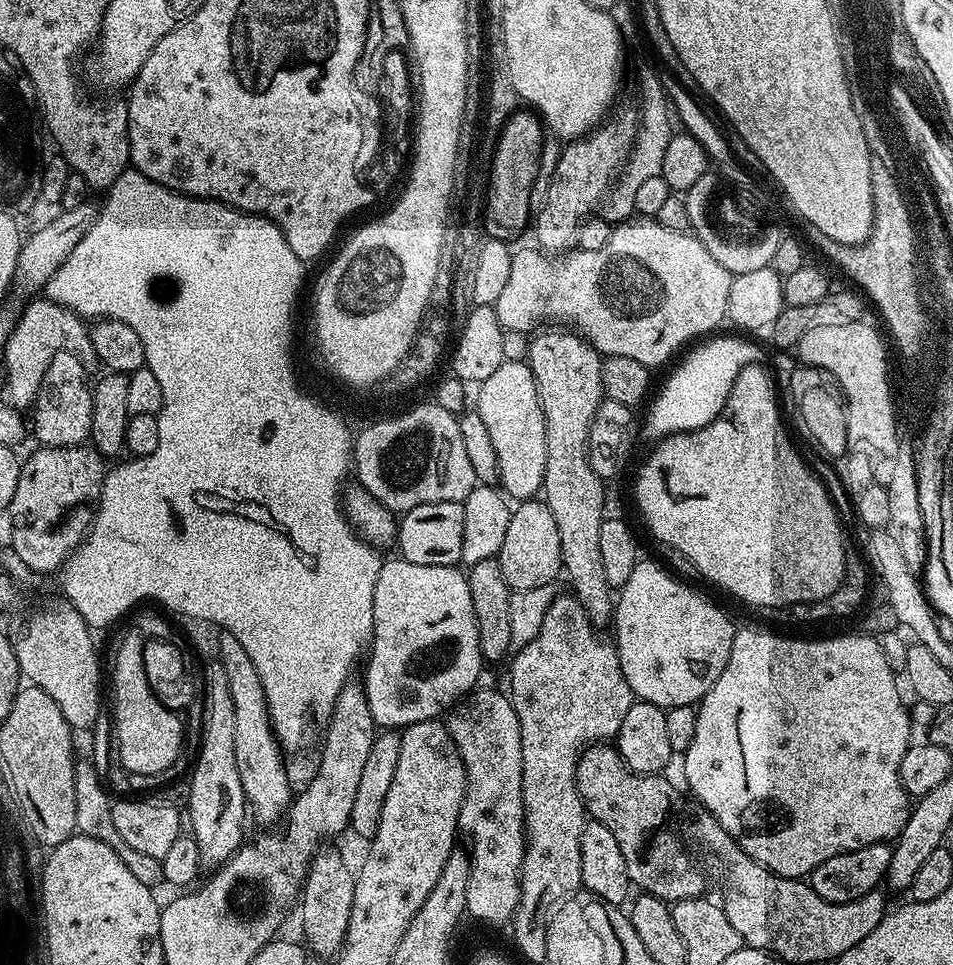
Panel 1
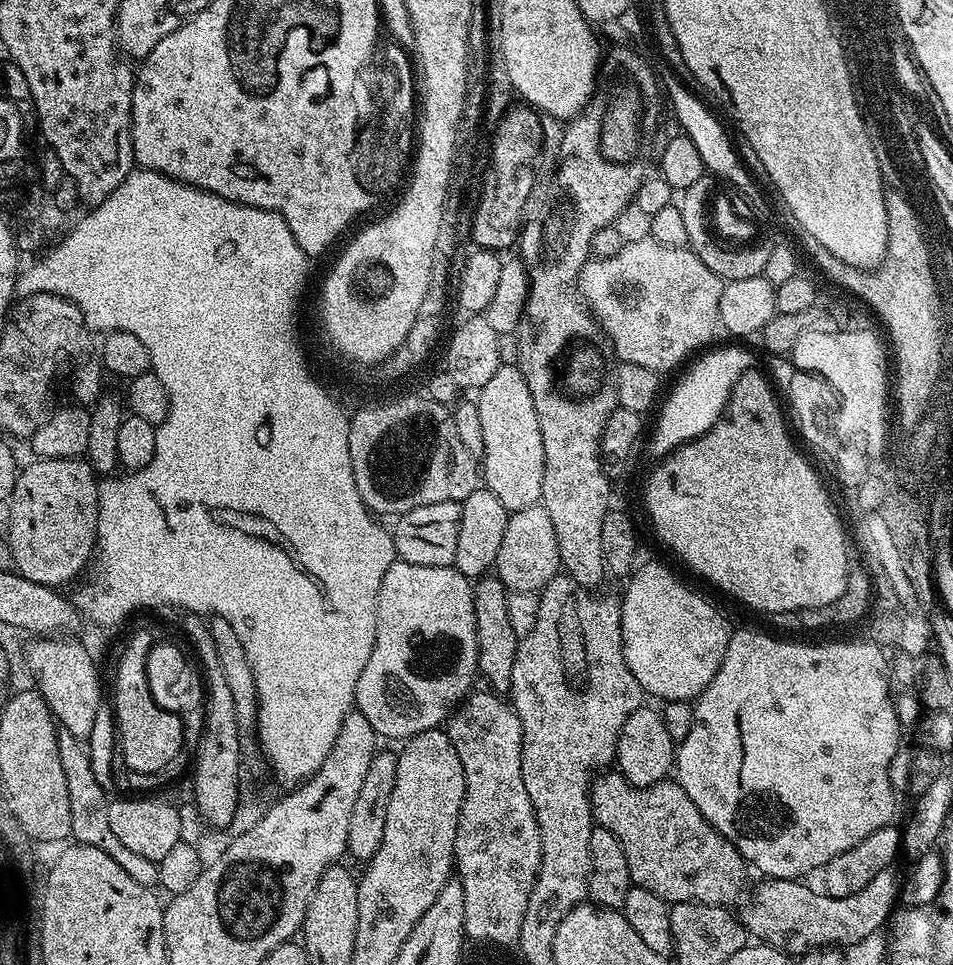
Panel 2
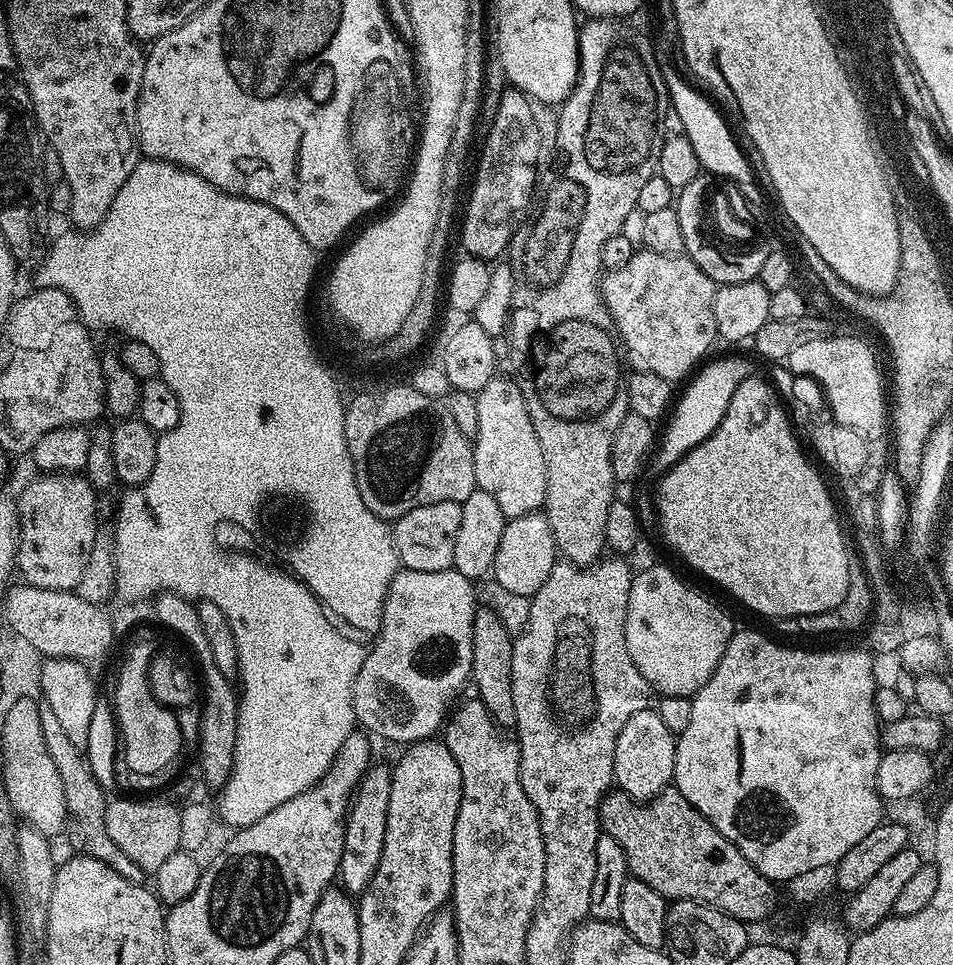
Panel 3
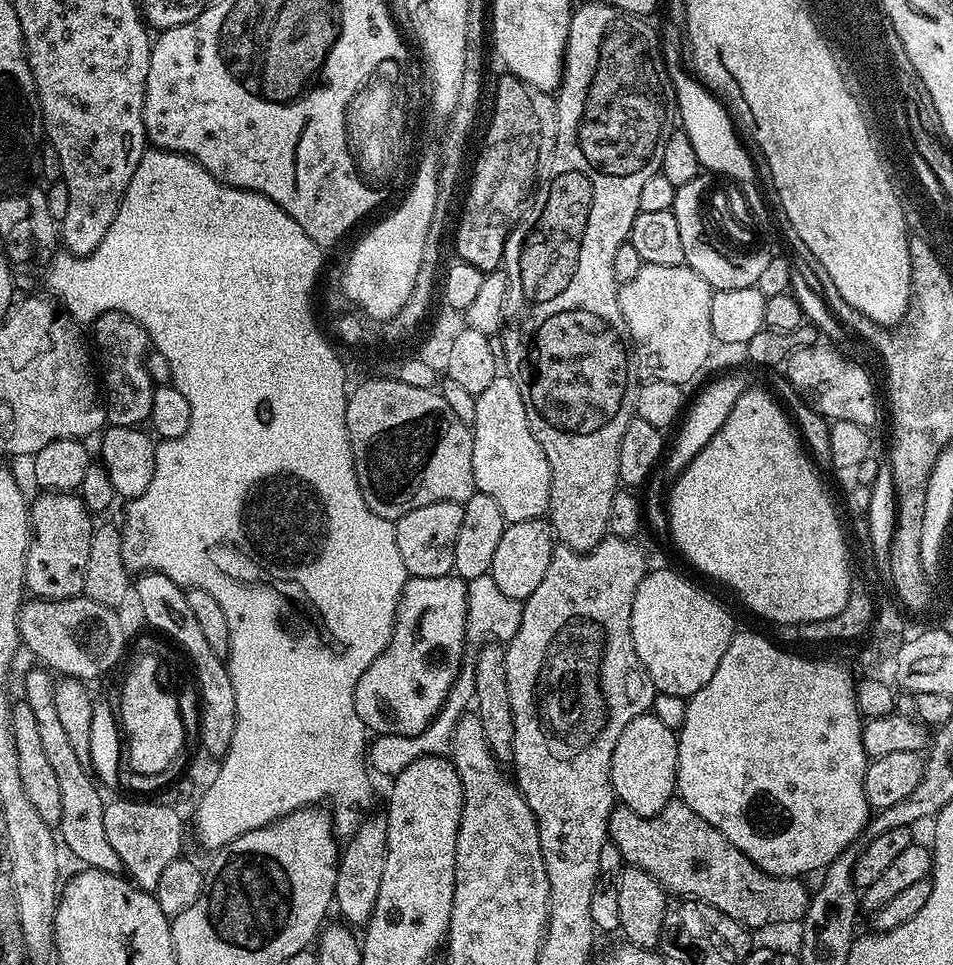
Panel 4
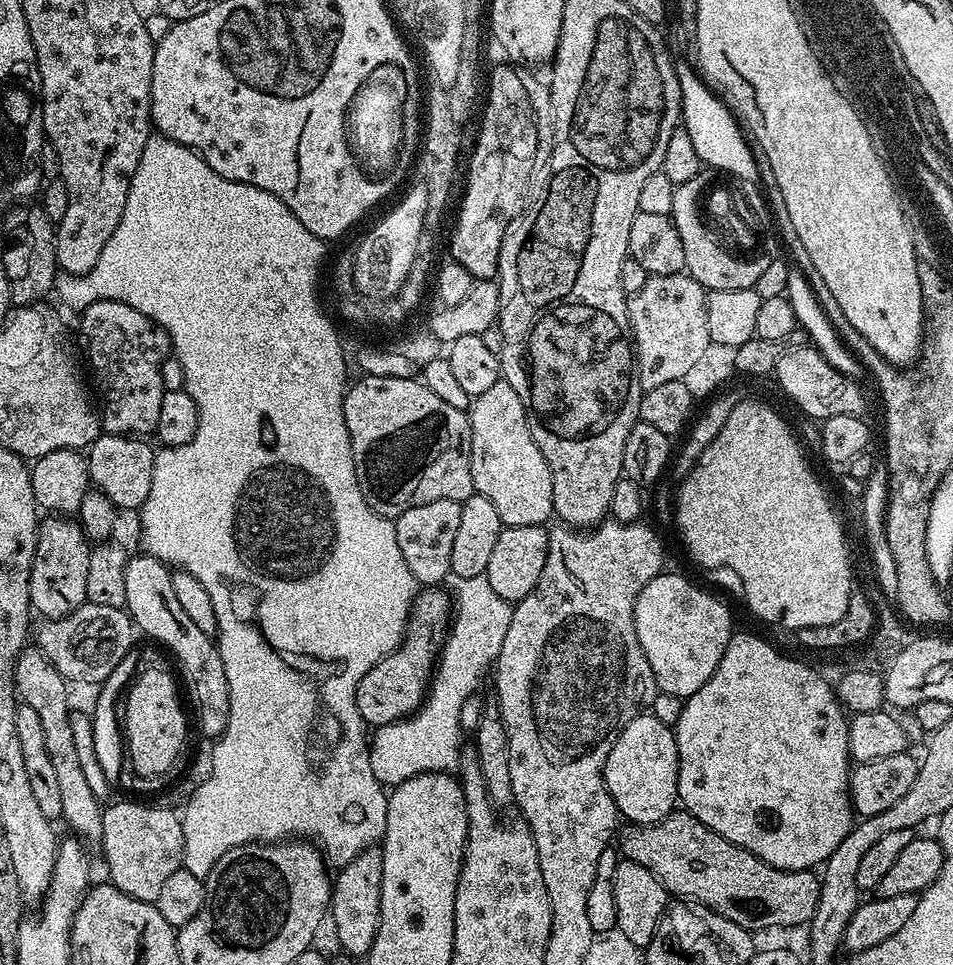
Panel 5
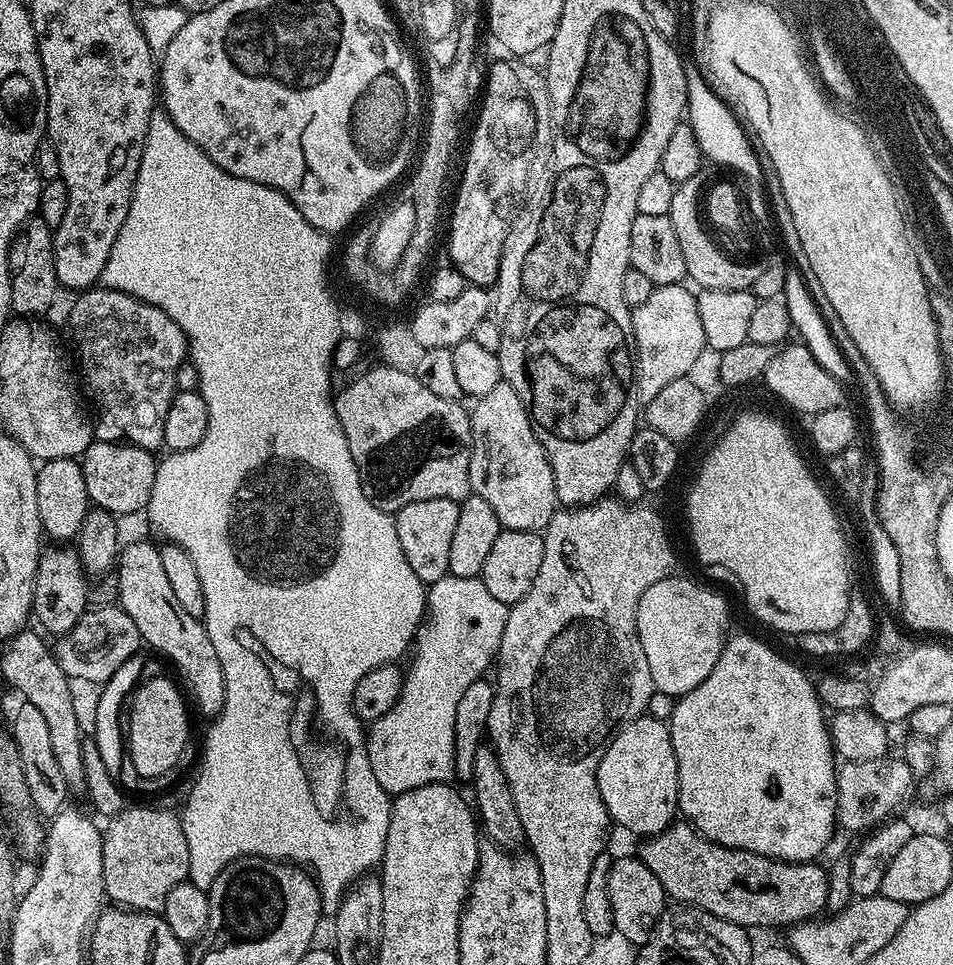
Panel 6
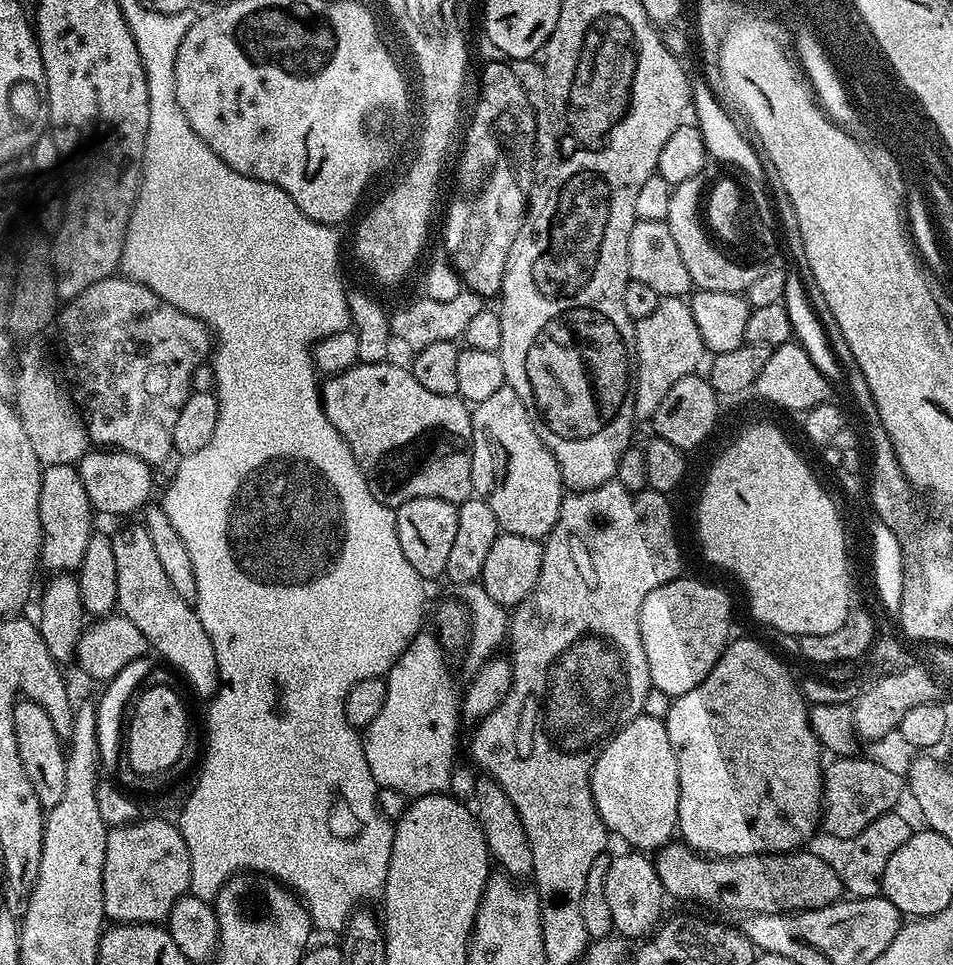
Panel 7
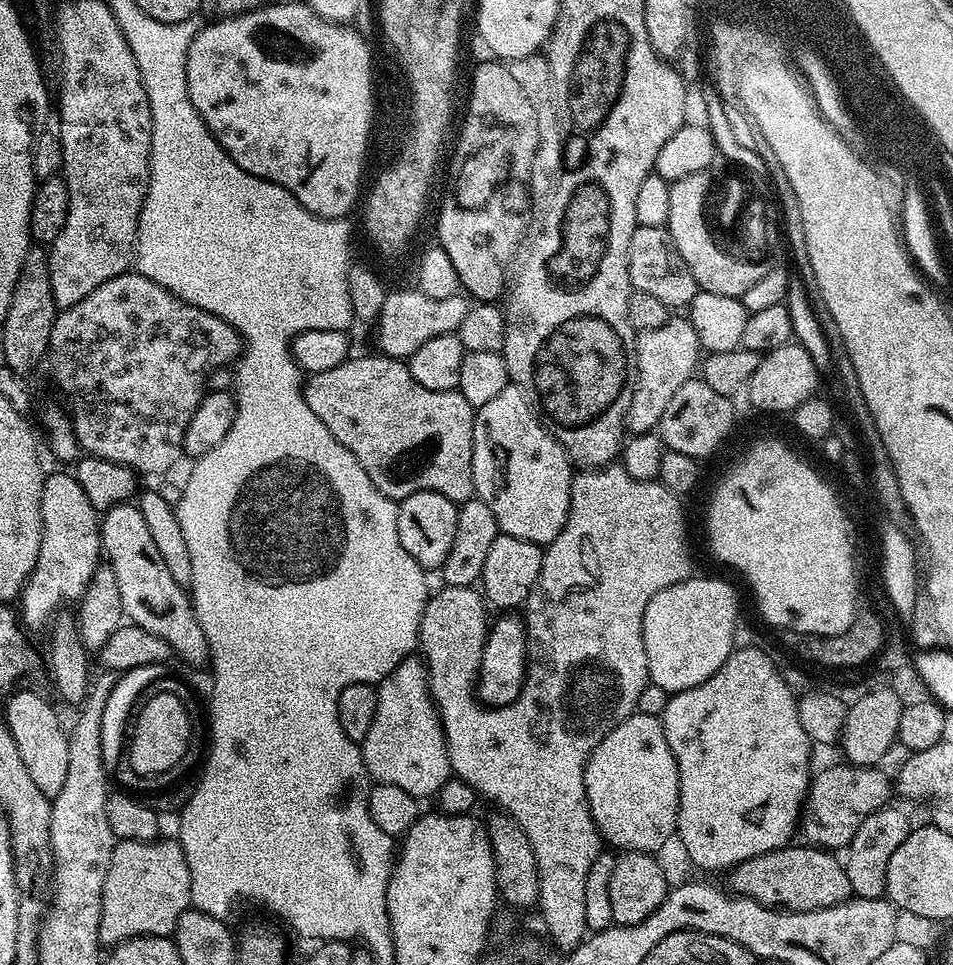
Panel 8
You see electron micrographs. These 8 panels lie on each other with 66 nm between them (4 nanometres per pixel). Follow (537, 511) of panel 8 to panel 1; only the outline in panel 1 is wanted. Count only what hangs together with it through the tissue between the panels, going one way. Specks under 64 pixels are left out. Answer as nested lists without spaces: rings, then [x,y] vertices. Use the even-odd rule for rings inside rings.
[[[505,360],[502,366],[498,366],[498,370],[494,370],[494,374],[490,374],[490,378],[478,385],[477,392],[480,393],[476,396],[474,411],[482,418],[482,426],[486,426],[486,434],[490,434],[490,446],[494,446],[499,487],[513,501],[533,499],[544,487],[546,426],[532,371],[528,369],[525,361]]]

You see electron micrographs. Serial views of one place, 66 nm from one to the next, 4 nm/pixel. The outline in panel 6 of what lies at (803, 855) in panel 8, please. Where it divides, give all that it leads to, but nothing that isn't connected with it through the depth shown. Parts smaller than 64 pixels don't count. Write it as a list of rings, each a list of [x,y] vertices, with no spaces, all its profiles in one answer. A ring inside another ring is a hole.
[[[673,822],[657,836],[647,837],[638,849],[641,862],[650,866],[654,878],[662,882],[665,897],[674,899],[684,906],[705,908],[723,920],[734,922],[740,928],[752,926],[768,927],[773,930],[787,929],[817,919],[827,909],[829,869],[820,862],[801,862],[795,864],[789,860],[775,860],[762,854],[747,852],[741,848],[727,848],[708,840],[687,822]]]

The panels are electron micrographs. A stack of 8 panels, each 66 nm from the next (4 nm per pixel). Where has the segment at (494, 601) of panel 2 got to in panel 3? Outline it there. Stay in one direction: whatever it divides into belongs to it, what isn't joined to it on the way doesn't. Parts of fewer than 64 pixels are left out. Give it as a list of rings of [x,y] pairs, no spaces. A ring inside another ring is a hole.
[[[484,606],[474,618],[474,638],[472,639],[471,687],[476,687],[475,695],[490,710],[501,729],[512,730],[516,726],[514,714],[514,686],[512,685],[512,663],[514,662],[514,636],[497,618],[491,608]]]

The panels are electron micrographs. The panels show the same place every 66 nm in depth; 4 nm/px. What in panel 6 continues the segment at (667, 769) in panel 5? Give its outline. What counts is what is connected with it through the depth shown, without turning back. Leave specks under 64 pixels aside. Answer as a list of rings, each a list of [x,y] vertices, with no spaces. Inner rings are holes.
[[[650,715],[639,716],[616,733],[610,742],[606,754],[602,754],[602,762],[598,762],[598,790],[602,794],[602,802],[606,802],[609,821],[639,838],[657,836],[666,830],[677,819],[680,806],[680,787],[678,786],[678,762],[672,745],[672,734],[669,725],[656,720]]]

